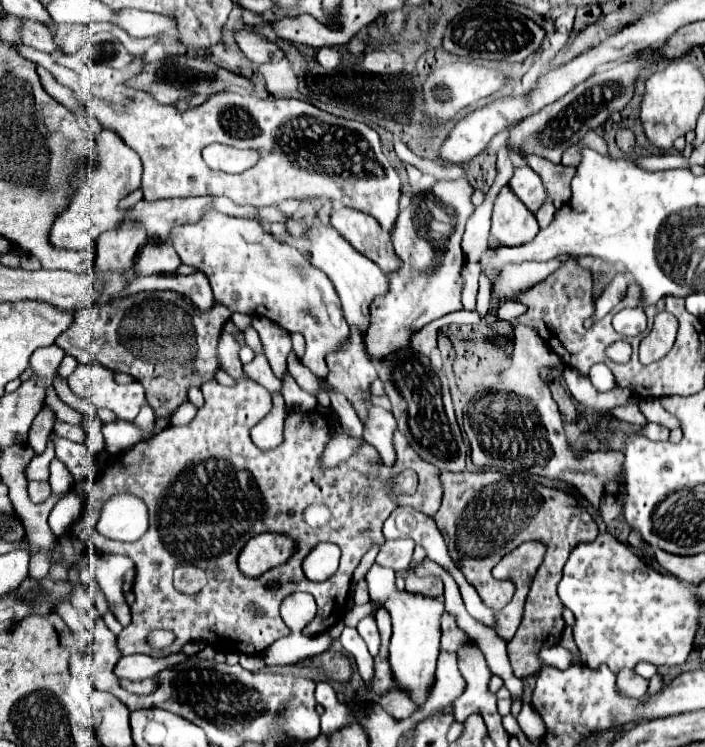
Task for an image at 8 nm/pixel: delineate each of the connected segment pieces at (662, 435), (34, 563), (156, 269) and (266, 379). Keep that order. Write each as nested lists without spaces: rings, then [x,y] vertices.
[[[647,423],[643,429],[641,429],[643,435],[647,435],[651,441],[667,441],[669,439],[669,429],[659,425],[659,423]]]
[[[35,555],[35,557],[31,557],[31,563],[29,563],[29,575],[35,577],[35,581],[47,577],[49,569],[51,569],[51,565],[49,565],[49,561],[47,561],[45,555]]]
[[[145,245],[137,257],[137,267],[143,275],[151,273],[175,273],[181,265],[179,255],[171,245]]]
[[[255,353],[255,359],[243,365],[243,371],[247,377],[251,377],[253,381],[259,381],[271,393],[279,391],[279,379],[274,375],[263,353]]]

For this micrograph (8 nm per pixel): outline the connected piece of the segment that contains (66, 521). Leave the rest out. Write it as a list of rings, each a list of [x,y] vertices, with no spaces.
[[[75,491],[65,495],[53,507],[53,511],[49,515],[49,527],[51,527],[53,535],[61,537],[73,525],[73,521],[81,515],[81,509],[83,509],[83,499],[79,495],[75,495]]]

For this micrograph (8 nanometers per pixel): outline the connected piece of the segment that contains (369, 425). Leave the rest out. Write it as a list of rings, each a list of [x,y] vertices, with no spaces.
[[[373,407],[371,419],[367,419],[365,431],[363,431],[365,441],[371,443],[379,451],[379,455],[383,457],[383,461],[387,465],[393,465],[393,461],[395,461],[395,451],[393,451],[393,443],[391,443],[391,433],[395,427],[397,425],[395,425],[395,417],[391,415],[391,411]]]

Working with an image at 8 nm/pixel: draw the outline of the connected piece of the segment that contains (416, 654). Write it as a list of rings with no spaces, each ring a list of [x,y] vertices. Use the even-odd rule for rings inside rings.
[[[373,563],[365,575],[369,585],[369,597],[373,603],[385,607],[393,621],[393,635],[389,643],[389,663],[393,671],[395,687],[411,697],[411,701],[421,709],[435,685],[435,665],[439,655],[439,619],[443,613],[443,599],[425,597],[419,593],[409,593],[405,589],[397,589],[395,571]]]

